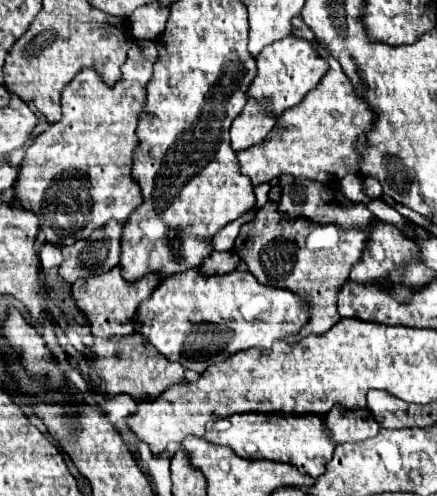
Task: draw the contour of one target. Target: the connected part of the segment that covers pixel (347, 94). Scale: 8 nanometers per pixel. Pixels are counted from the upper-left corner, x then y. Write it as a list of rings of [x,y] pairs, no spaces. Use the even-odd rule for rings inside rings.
[[[316,42],[314,48],[320,50],[322,58],[330,64],[328,74],[308,94],[308,98],[278,118],[274,130],[264,142],[238,152],[242,174],[250,176],[254,186],[260,182],[270,182],[282,172],[320,182],[338,182],[348,174],[358,174],[360,170],[356,138],[372,126],[372,110],[364,106],[364,98],[356,98],[356,94],[352,94],[352,82],[348,82],[348,76],[340,70],[340,62],[328,56],[328,52],[316,46]]]

